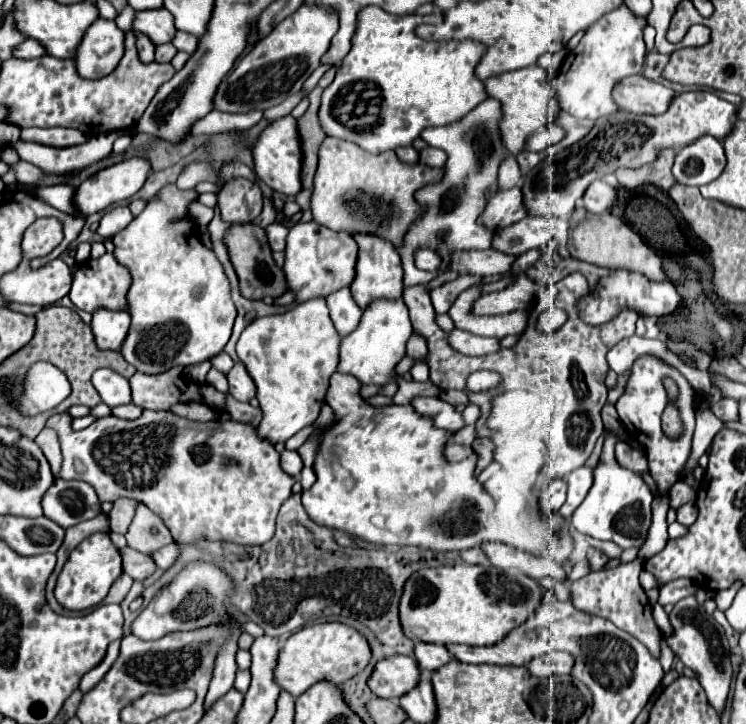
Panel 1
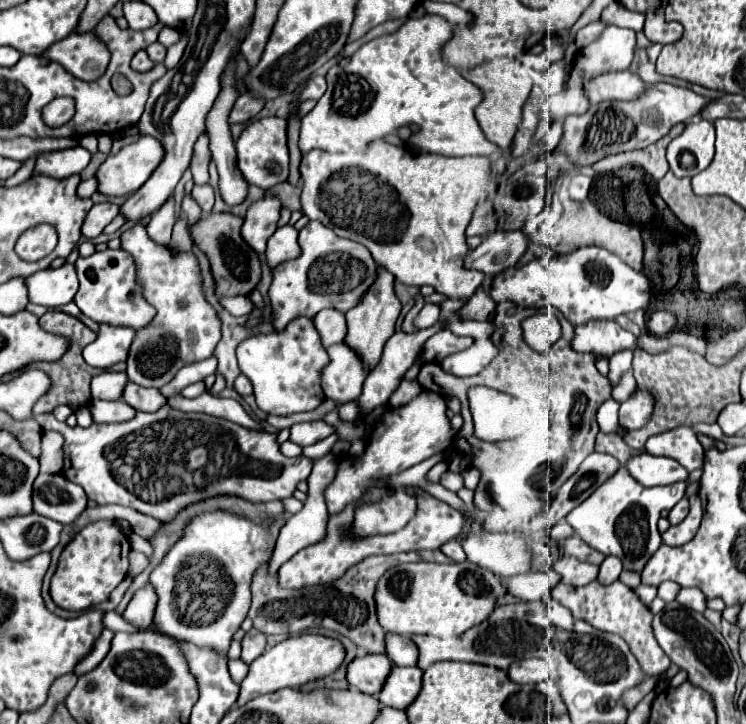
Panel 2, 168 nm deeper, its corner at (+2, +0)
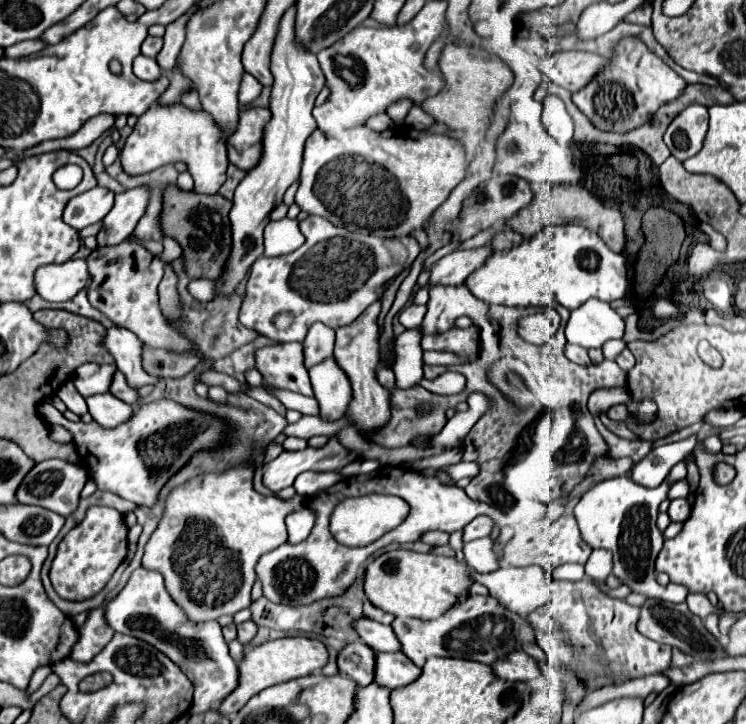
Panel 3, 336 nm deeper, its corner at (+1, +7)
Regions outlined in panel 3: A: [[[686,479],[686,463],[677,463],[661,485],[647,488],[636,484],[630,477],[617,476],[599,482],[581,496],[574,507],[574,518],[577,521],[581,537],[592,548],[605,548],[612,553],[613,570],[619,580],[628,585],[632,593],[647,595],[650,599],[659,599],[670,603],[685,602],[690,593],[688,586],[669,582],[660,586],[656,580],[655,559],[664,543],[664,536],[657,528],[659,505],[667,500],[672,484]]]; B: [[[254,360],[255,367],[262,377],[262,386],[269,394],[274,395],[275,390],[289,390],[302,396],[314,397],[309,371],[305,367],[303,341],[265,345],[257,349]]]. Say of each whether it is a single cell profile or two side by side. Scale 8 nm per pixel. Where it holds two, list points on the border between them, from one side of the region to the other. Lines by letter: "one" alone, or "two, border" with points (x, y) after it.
A: one
B: one

